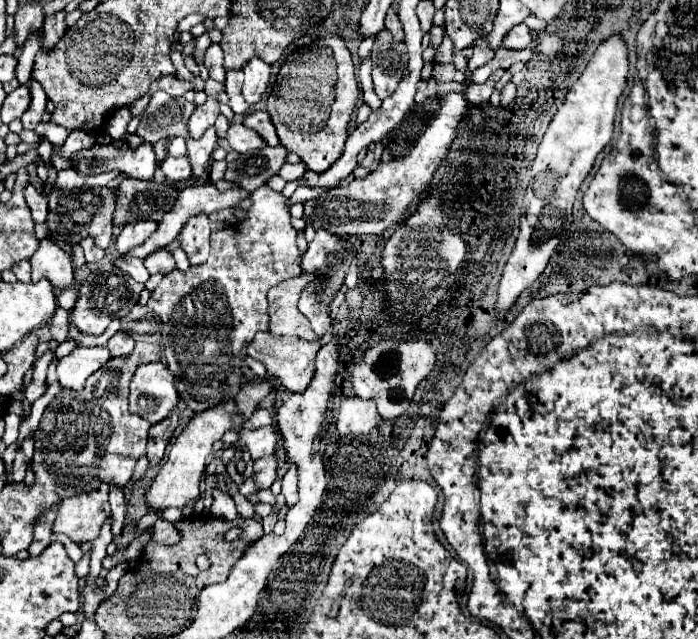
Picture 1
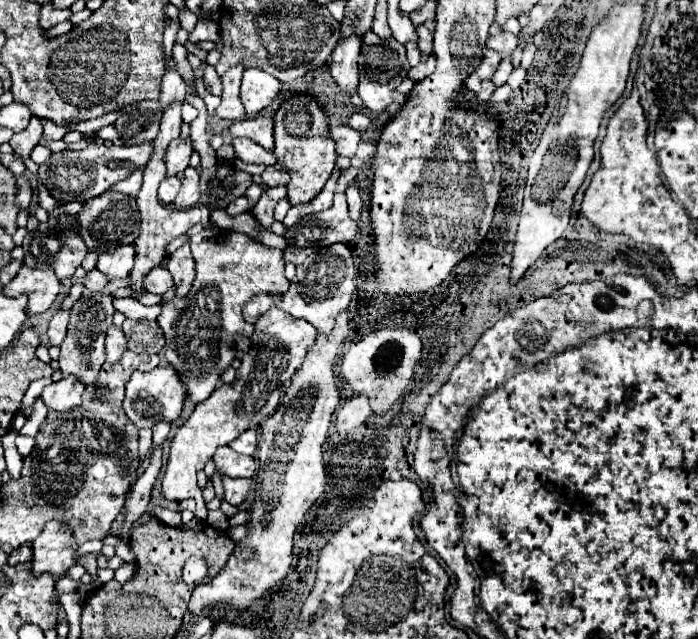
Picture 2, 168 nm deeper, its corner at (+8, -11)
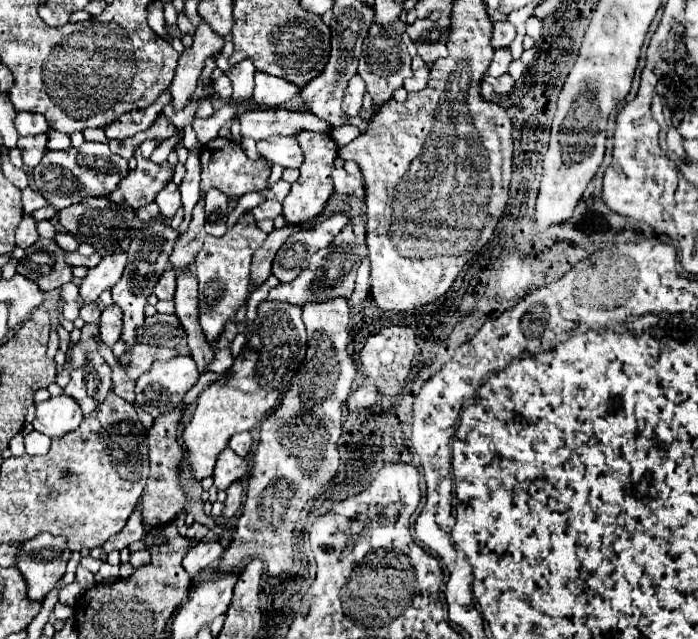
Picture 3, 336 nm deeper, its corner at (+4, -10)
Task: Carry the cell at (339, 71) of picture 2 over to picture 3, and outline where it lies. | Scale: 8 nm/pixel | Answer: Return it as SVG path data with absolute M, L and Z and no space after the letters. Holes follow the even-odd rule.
M356 75L350 79L348 83L348 89L346 89L346 95L344 95L344 101L342 101L342 115L344 117L356 117L362 109L362 97L364 97L366 89L364 89L364 83L362 79Z

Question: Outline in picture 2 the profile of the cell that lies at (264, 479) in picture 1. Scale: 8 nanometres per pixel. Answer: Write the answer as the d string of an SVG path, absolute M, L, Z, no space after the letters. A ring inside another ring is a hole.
M223 476L222 484L224 484L224 500L228 500L234 506L240 506L248 496L252 478L236 478L234 480L234 478Z

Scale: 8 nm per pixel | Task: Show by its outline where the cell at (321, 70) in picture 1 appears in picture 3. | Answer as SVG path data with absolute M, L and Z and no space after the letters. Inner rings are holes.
M300 131L296 133L296 139L304 151L304 163L300 167L300 177L296 183L292 183L290 195L282 201L282 217L290 225L306 225L314 221L326 207L328 199L334 193L332 185L332 169L334 169L334 159L338 157L338 145L328 137L328 135L318 135L312 131Z

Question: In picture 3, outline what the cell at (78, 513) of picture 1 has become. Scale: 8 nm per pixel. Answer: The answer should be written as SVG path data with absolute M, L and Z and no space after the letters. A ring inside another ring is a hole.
M40 533L22 543L14 567L22 571L22 577L28 583L28 599L38 601L50 593L50 589L64 575L68 557L70 549L66 539L50 533Z

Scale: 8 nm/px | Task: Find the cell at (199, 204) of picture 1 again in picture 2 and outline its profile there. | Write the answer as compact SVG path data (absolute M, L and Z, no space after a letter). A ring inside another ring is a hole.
M238 196L238 200L234 200L232 204L228 204L224 210L226 210L226 214L230 214L230 216L238 216L238 214L242 214L242 212L252 210L252 204L250 204L244 196Z

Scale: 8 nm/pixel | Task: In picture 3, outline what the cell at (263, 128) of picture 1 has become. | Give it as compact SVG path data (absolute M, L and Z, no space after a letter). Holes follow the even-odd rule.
M270 109L270 111L244 111L238 115L242 137L252 137L256 141L268 139L274 133L282 135L294 135L302 129L316 131L316 133L328 133L330 125L326 125L322 119L318 119L312 113L294 113L288 109Z

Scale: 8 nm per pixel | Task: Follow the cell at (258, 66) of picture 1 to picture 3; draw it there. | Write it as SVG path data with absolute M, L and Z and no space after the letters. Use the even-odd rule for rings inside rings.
M256 73L256 87L252 95L252 103L260 109L272 109L284 105L288 99L298 95L298 87L294 83L288 83L282 77L266 75L266 73Z

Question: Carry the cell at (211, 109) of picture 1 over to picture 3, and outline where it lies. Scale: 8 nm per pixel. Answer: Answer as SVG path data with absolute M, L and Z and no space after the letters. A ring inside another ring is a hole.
M139 147L135 149L134 156L137 160L136 171L130 171L126 179L122 179L118 189L110 193L110 199L114 199L114 203L122 203L122 207L130 209L152 203L158 191L164 189L174 175L168 163L156 165L151 160L144 159Z

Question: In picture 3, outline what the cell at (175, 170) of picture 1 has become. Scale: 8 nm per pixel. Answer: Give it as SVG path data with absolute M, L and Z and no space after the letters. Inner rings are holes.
M168 183L156 197L156 203L160 205L160 211L164 217L174 217L176 211L180 209L180 191L178 191L178 185L176 183Z

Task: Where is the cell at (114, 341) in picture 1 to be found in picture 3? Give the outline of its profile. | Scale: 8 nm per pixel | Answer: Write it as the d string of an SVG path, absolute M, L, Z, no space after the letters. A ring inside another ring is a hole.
M112 303L108 307L104 307L102 317L100 317L100 337L106 345L114 345L120 339L122 333L122 309Z

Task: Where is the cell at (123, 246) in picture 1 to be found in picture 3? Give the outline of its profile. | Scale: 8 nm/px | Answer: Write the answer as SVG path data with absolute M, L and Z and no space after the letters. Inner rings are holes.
M126 253L106 255L98 267L90 269L80 283L80 297L84 303L94 303L104 289L112 289L126 267Z

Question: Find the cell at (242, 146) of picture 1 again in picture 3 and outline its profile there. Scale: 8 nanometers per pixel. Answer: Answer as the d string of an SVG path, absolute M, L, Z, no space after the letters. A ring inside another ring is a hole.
M274 135L274 139L260 141L258 153L262 157L266 155L270 163L278 163L282 167L300 167L304 163L304 155L298 147L298 141L286 135Z

